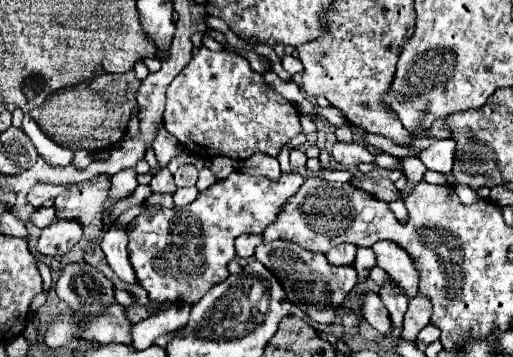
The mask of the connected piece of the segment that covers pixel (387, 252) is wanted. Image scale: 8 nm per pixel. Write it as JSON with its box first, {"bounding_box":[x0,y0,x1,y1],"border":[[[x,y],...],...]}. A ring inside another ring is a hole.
{"bounding_box":[372,242,418,298],"border":[[[376,242],[372,250],[376,252],[378,266],[384,268],[392,278],[396,278],[394,282],[398,282],[406,290],[408,298],[412,298],[418,292],[418,272],[408,252],[394,242]]]}

